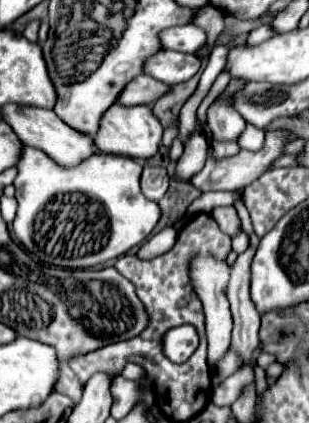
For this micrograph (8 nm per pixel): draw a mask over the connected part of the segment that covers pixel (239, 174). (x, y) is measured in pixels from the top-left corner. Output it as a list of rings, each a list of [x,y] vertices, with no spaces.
[[[269,130],[265,134],[263,148],[257,150],[257,152],[239,150],[239,154],[235,154],[231,158],[223,158],[219,162],[215,162],[209,154],[205,170],[195,174],[195,178],[191,178],[191,184],[201,192],[209,192],[209,190],[243,190],[249,184],[253,184],[259,176],[263,176],[273,166],[273,162],[285,154],[287,144],[289,144],[289,130]]]

